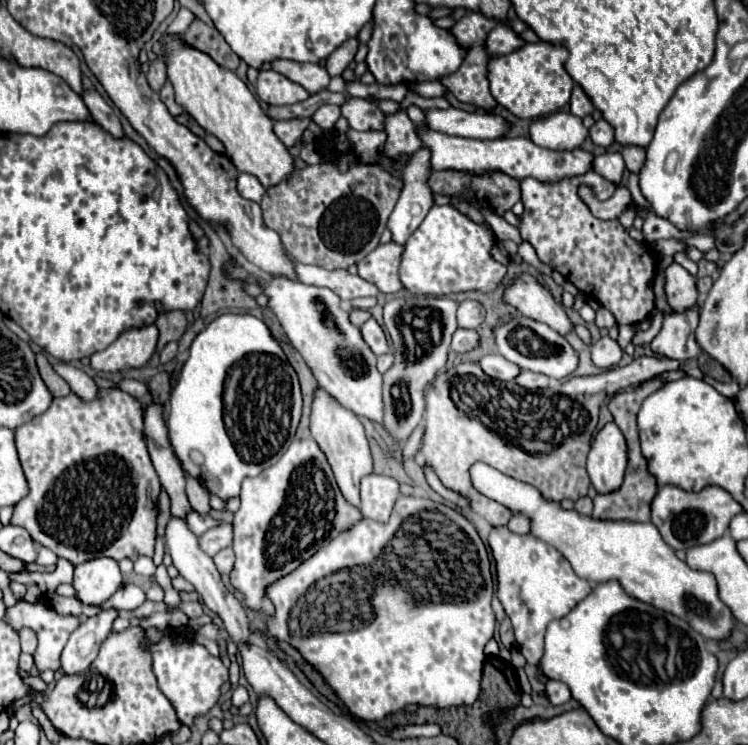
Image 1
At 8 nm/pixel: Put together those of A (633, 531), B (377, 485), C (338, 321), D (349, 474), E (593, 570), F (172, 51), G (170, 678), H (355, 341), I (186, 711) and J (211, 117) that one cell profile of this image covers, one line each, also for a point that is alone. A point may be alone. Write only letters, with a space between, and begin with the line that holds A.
A E
B
C H
D
F J
G I

